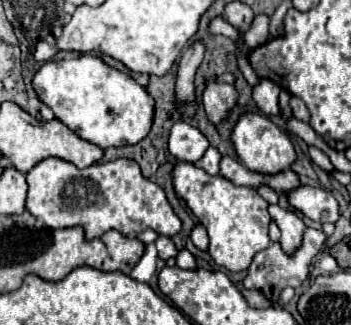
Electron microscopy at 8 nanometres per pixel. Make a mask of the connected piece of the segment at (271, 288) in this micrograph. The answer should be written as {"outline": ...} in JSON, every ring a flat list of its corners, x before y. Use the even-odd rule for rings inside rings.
{"outline":[[307,227,305,233,303,233,301,245,299,245,293,253,285,253,279,241,271,243,267,249,259,251,259,253,253,257,253,261,251,261,249,269,247,269,247,277,245,277,245,281,243,281,243,287,245,287,245,289,257,289,257,291,261,291,273,305,277,305,279,295,281,295,281,291,283,291,287,285,299,287,299,285,309,277,309,265,311,265,313,257,315,257,315,255,321,251,321,247,325,245,325,239,327,239,327,237,325,237,323,231,313,229,313,227]]}

